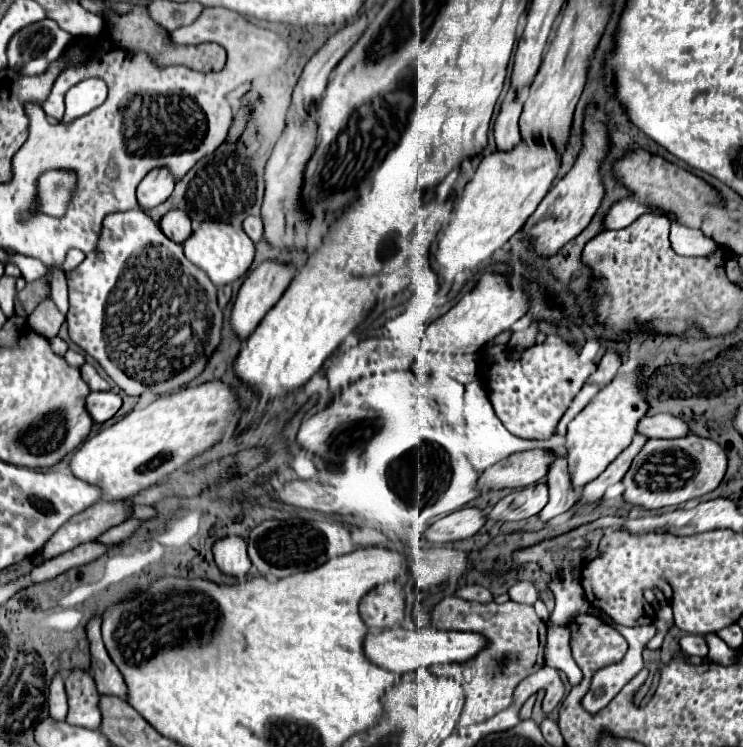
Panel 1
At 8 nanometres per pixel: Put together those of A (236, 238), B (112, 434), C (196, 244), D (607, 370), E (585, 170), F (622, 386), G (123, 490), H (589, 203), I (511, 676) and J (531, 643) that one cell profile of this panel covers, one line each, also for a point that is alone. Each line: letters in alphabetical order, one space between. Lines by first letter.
A C
B G
D
E H
F
I J

